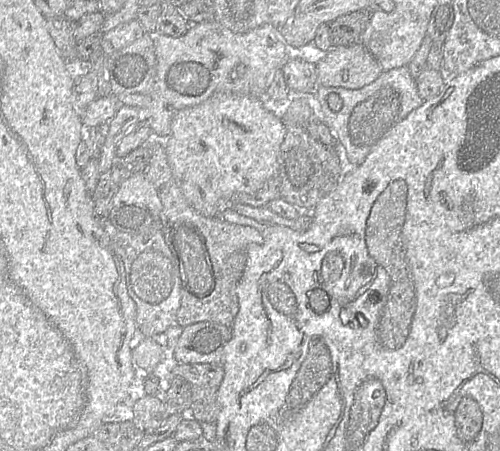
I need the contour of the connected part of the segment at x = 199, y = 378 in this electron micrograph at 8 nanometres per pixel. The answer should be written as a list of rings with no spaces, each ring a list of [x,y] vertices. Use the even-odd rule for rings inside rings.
[[[178,364],[172,369],[172,377],[187,380],[192,390],[190,415],[199,422],[216,423],[218,418],[217,395],[224,377],[221,364]]]

